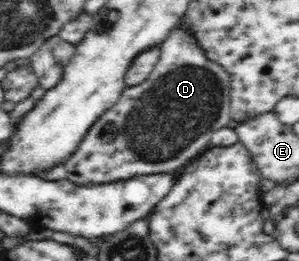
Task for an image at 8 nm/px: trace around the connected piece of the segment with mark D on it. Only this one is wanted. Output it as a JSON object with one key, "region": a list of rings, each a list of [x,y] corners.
{"region":[[[179,24],[167,35],[159,49],[159,60],[149,78],[141,84],[125,87],[119,100],[87,131],[78,150],[65,159],[65,178],[73,184],[107,184],[129,180],[135,175],[178,172],[190,160],[211,147],[211,134],[226,127],[232,120],[229,98],[231,77],[221,65],[207,59],[195,36]]]}

